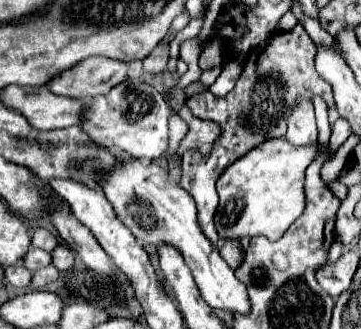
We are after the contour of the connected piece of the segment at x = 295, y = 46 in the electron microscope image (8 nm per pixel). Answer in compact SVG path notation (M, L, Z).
M298 24L294 30L278 32L270 38L266 48L258 52L258 62L246 64L242 76L238 78L234 90L230 90L228 96L214 98L212 92L206 91L198 96L190 96L186 100L194 116L214 120L222 126L222 136L216 140L208 156L202 156L198 152L188 152L182 156L182 182L180 182L180 186L186 192L190 192L192 198L196 200L198 222L202 224L202 230L206 232L206 236L214 246L220 240L214 226L214 214L219 203L216 180L226 170L226 166L236 162L240 156L244 156L250 148L258 146L262 140L286 134L286 116L290 116L294 96L312 98L314 94L318 94L326 100L328 106L334 106L332 88L316 72L314 56L316 56L316 44L308 36L308 32Z

